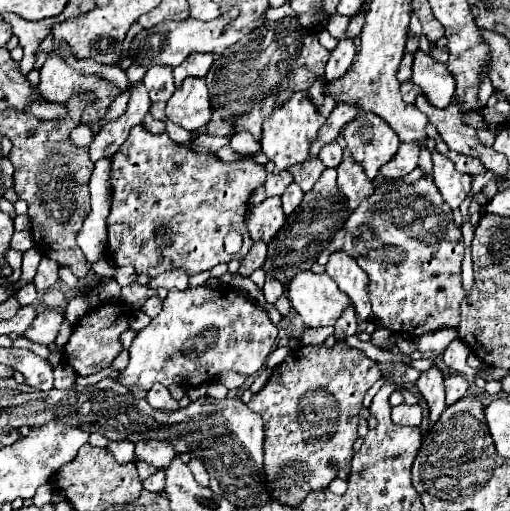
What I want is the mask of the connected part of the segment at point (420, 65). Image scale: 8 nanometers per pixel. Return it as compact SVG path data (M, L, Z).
M418 50L414 58L412 82L424 90L426 98L436 108L448 106L452 102L454 88L456 88L454 76L450 74L450 70L446 70L446 64L436 62L430 54L422 50Z

